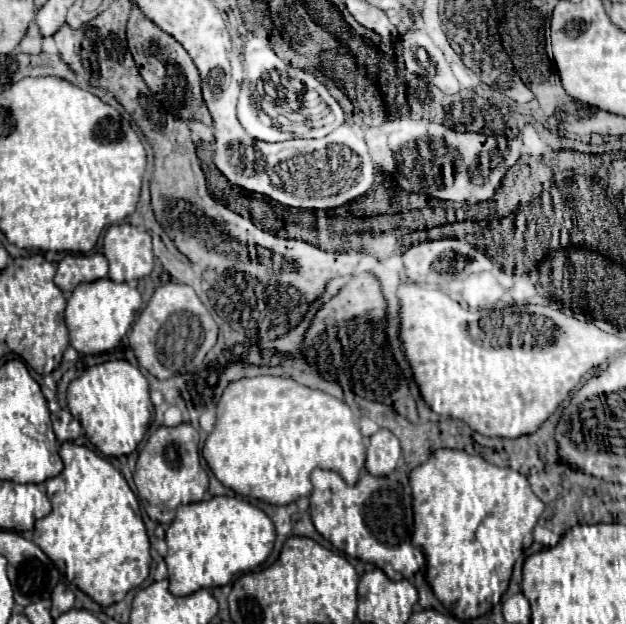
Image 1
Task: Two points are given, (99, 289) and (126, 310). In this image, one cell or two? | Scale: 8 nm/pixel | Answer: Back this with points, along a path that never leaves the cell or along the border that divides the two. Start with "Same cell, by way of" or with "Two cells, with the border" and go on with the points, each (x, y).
Same cell, by way of (112, 302)

